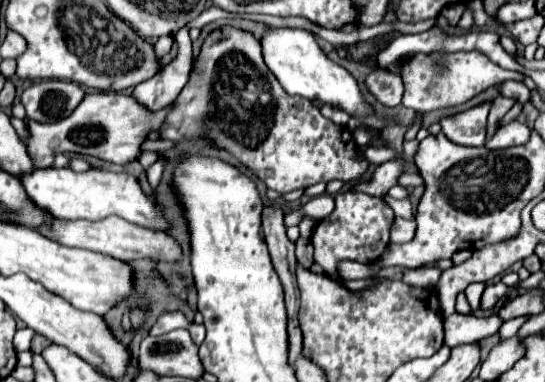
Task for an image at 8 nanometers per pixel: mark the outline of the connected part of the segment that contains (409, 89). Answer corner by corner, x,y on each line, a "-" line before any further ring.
454,52
454,54
412,54
406,62
402,62
400,70
402,82
404,82
404,98
402,104
406,108
412,108
416,112
432,112
442,108
452,108
468,102
482,90
496,86
506,80
518,80
524,82
524,76
518,72
510,72
494,64
486,54
482,52

